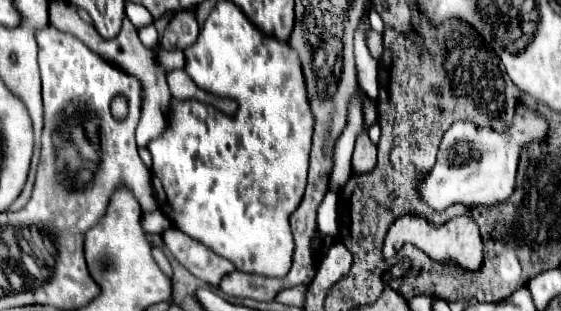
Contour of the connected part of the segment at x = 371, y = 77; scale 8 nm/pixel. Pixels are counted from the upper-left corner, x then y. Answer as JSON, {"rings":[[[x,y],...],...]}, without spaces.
{"rings":[[[364,16],[364,22],[358,26],[356,38],[354,38],[354,50],[356,50],[356,70],[358,70],[358,82],[360,88],[364,90],[364,94],[372,100],[378,98],[378,82],[376,82],[376,68],[378,68],[378,60],[374,60],[370,56],[370,50],[366,48],[366,38],[364,38],[364,30],[370,28],[368,24],[368,16]]]}

